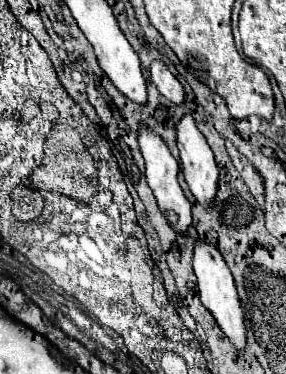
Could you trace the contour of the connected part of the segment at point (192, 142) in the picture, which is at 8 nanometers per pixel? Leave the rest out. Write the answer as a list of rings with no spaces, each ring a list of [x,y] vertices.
[[[184,115],[176,125],[176,145],[180,151],[184,179],[192,195],[200,205],[210,205],[218,185],[218,165],[210,145],[190,115]]]

